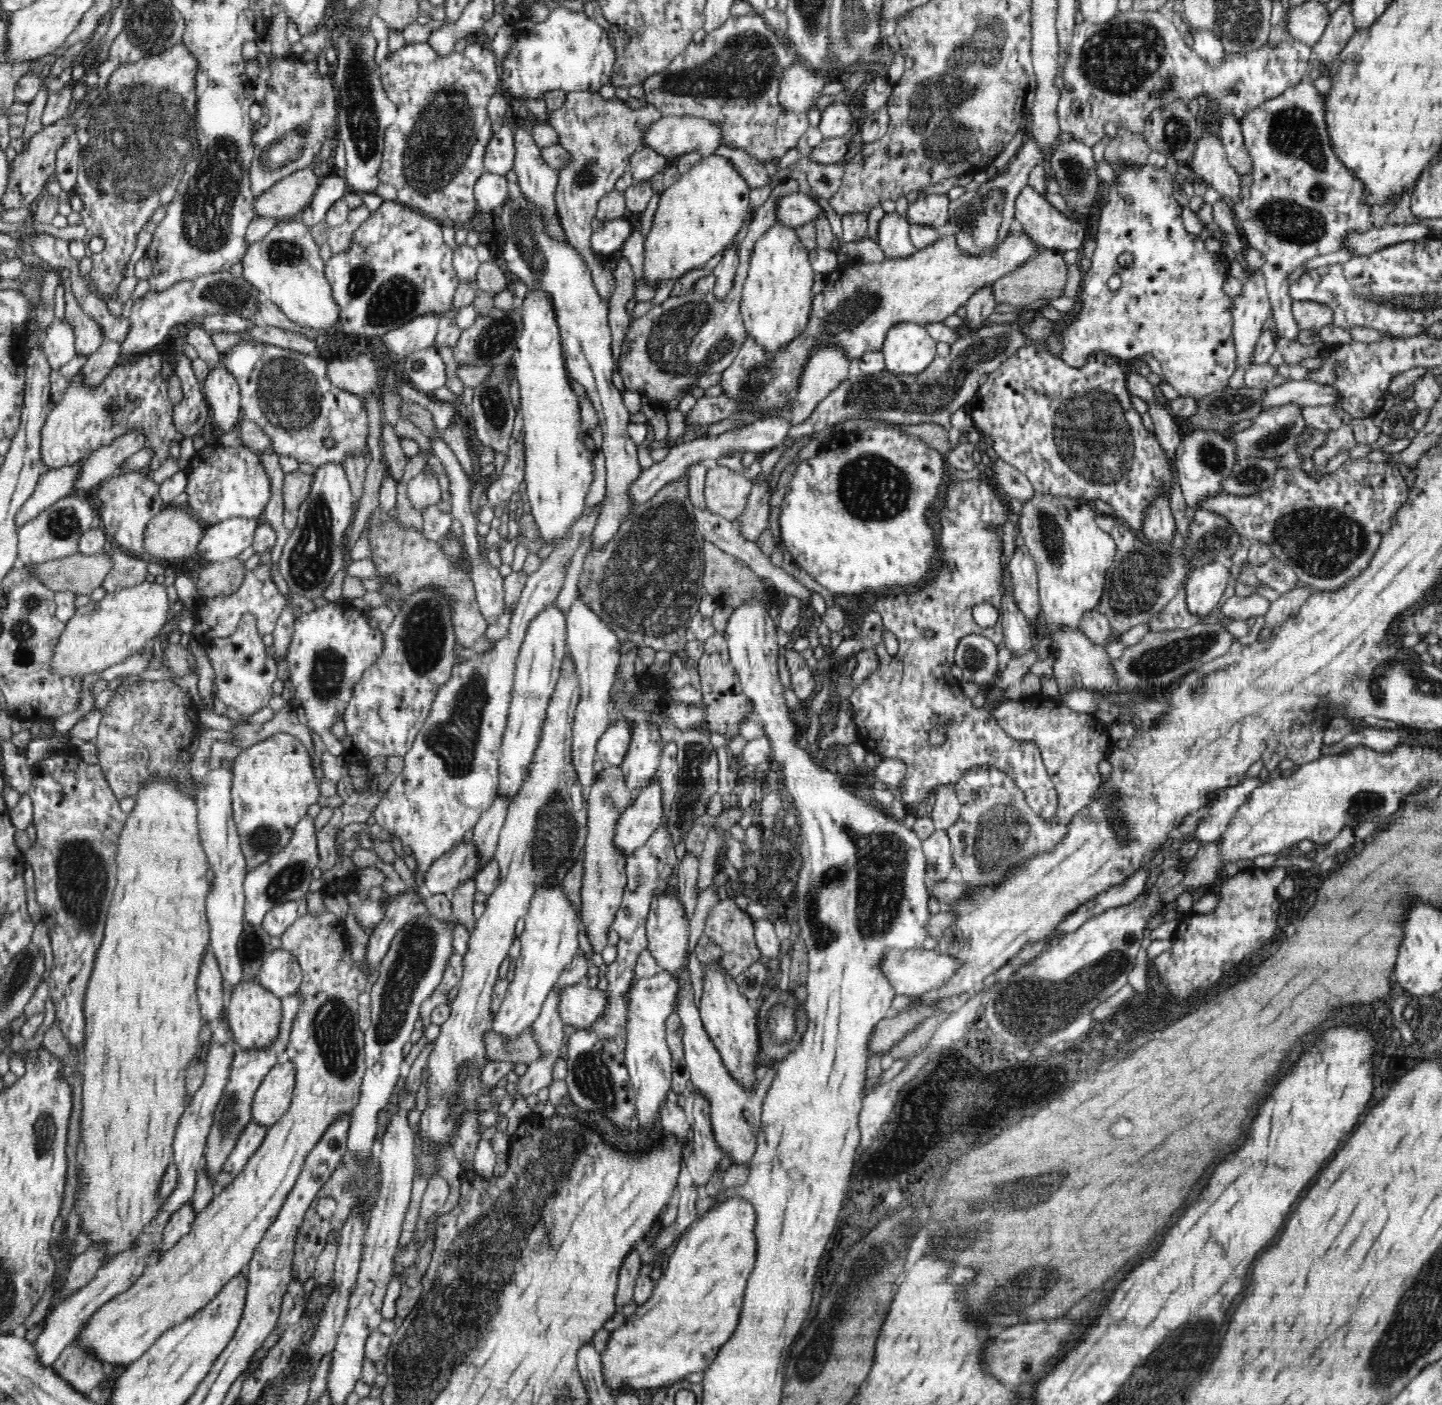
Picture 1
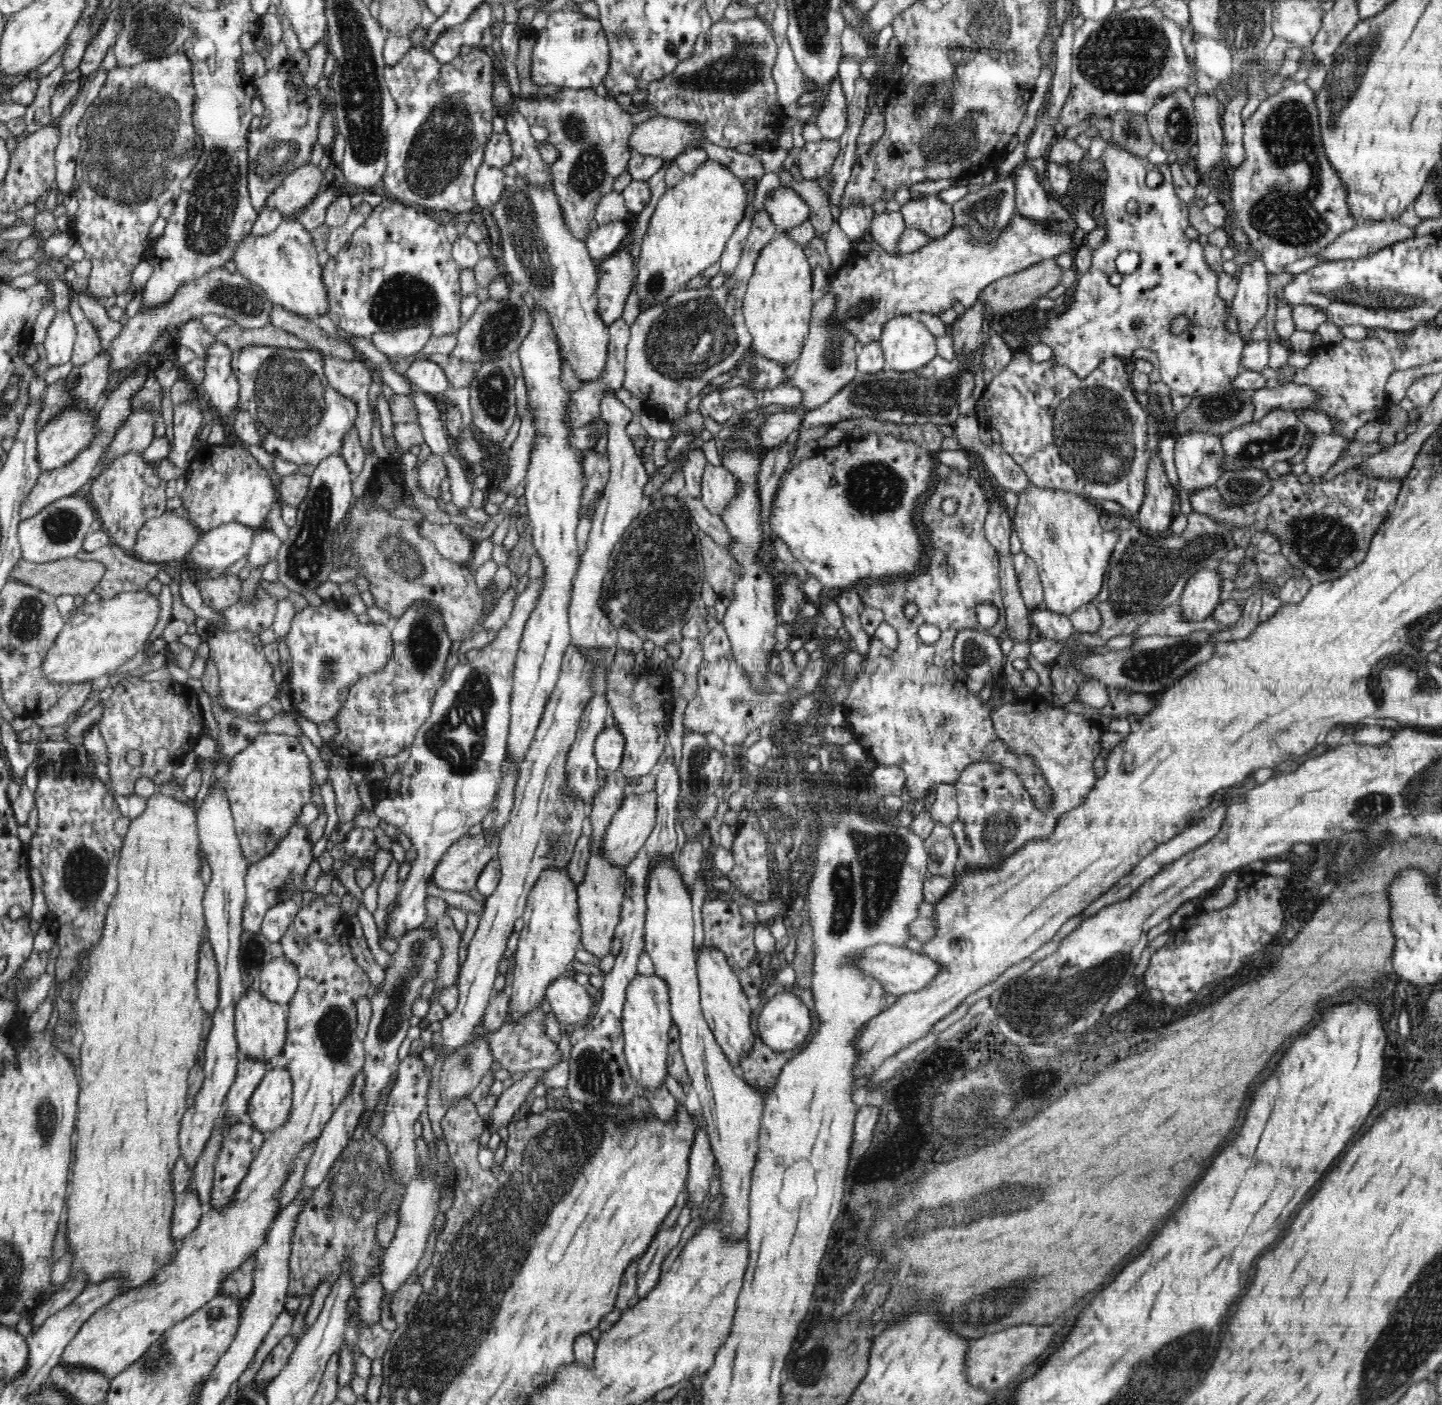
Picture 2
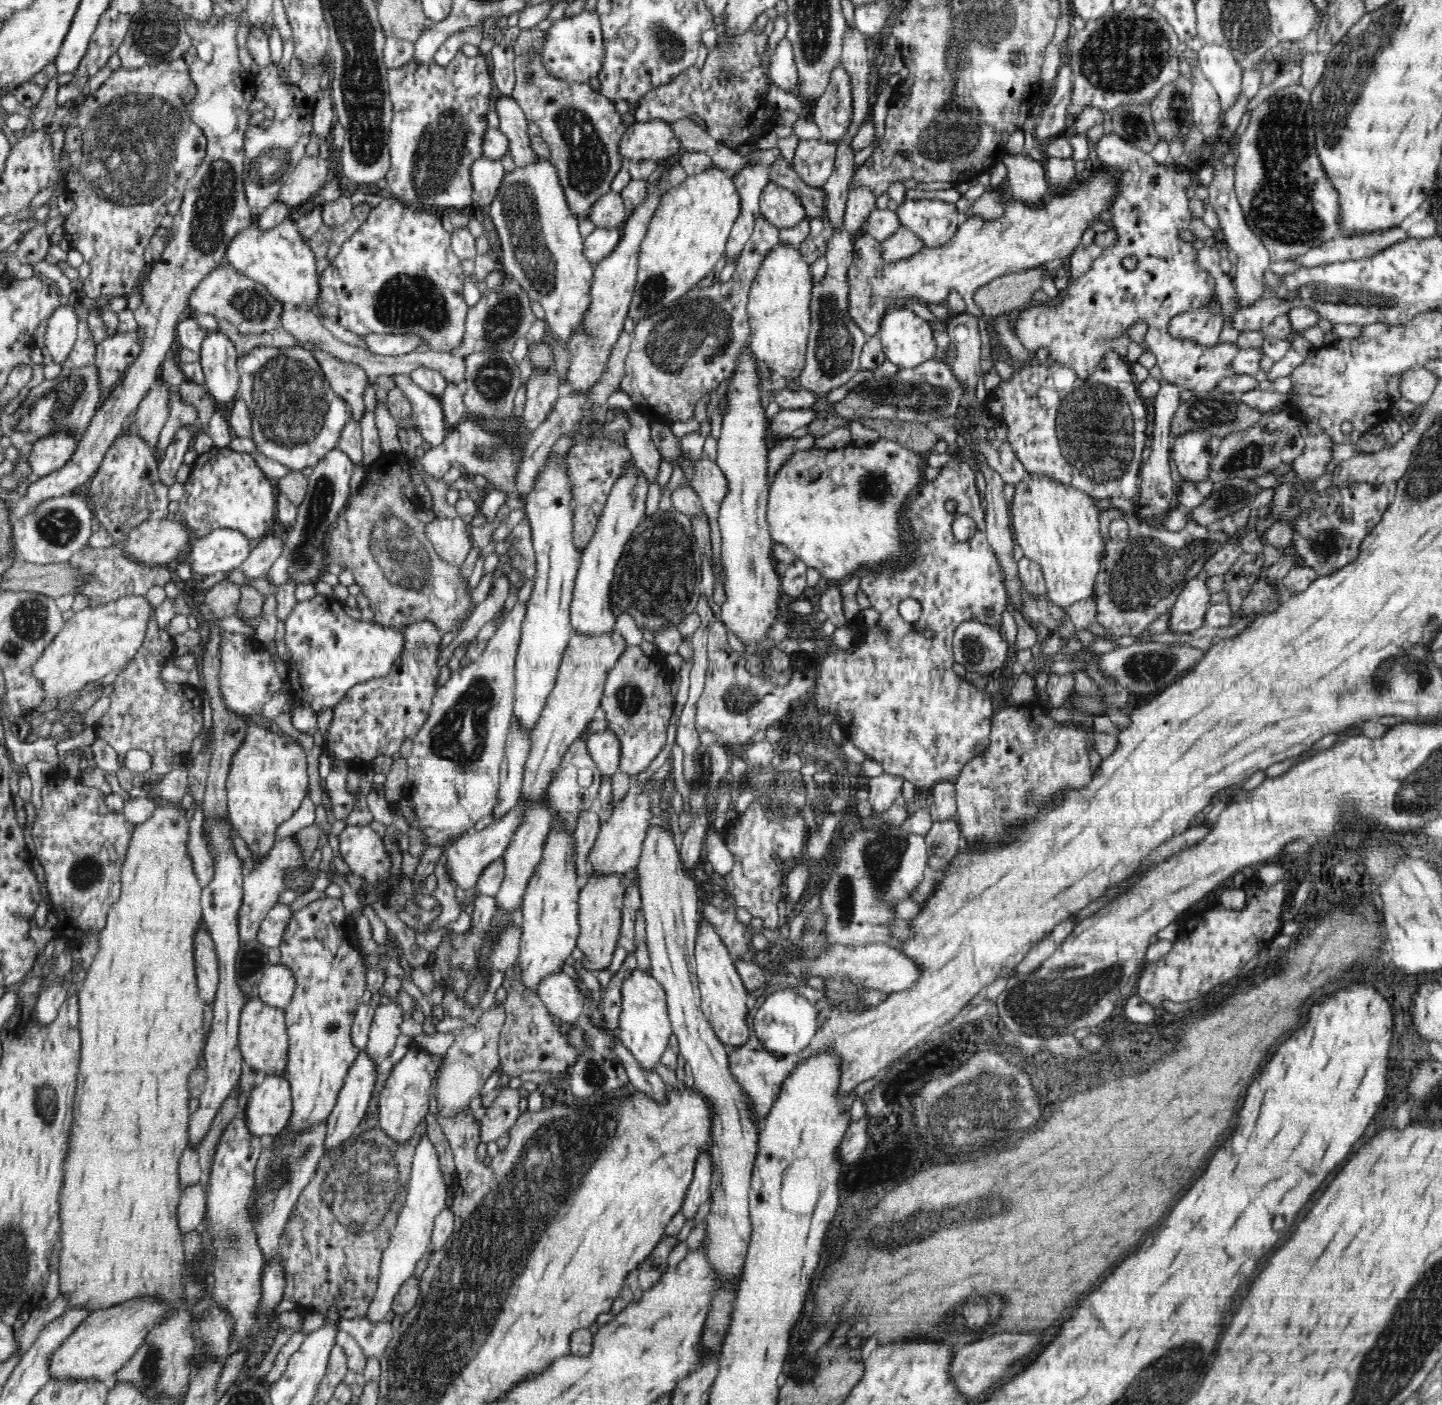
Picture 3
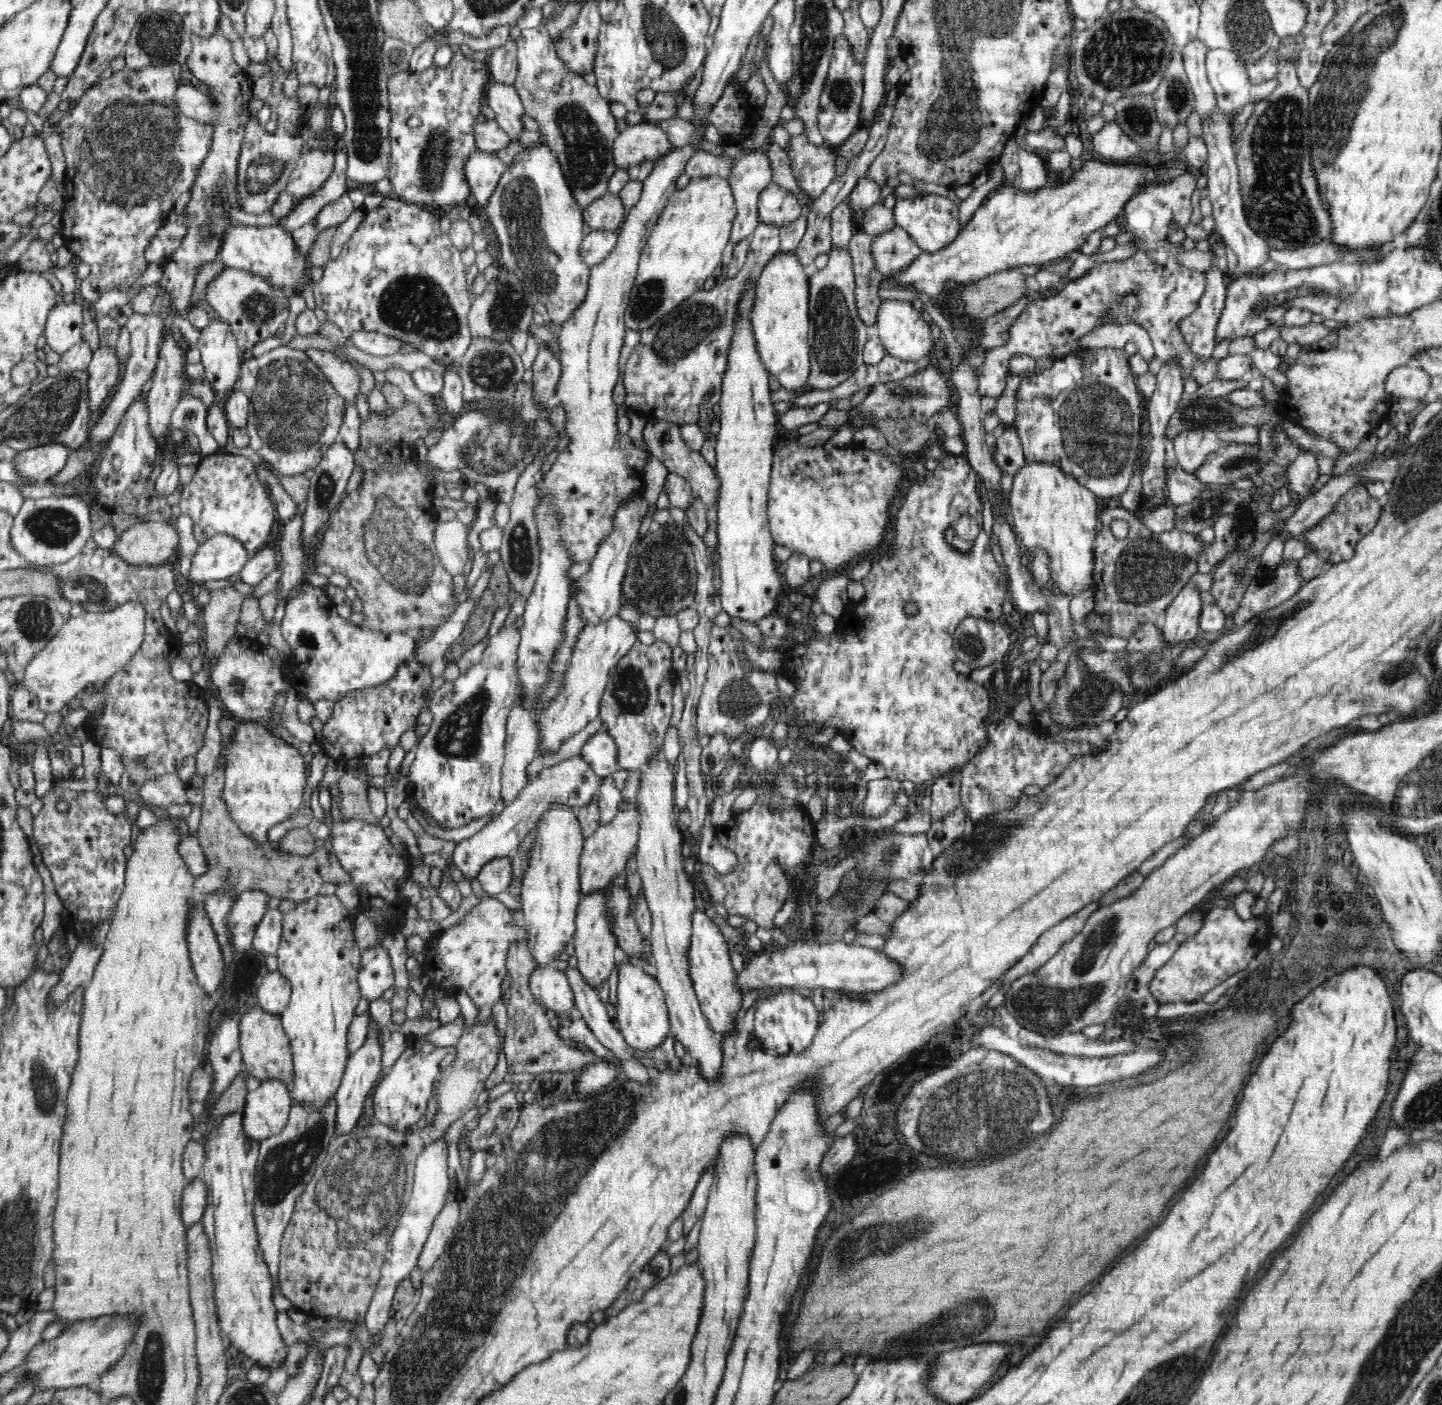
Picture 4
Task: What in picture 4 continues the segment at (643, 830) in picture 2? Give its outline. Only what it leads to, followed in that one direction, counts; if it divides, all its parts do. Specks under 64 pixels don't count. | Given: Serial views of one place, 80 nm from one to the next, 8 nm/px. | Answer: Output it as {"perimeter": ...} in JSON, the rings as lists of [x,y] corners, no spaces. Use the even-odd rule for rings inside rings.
{"perimeter":[[[634,800],[631,802],[621,801],[614,820],[610,824],[600,825],[590,838],[585,839],[578,870],[580,900],[588,893],[606,887],[616,875],[623,874],[630,856],[637,852],[639,820]]]}

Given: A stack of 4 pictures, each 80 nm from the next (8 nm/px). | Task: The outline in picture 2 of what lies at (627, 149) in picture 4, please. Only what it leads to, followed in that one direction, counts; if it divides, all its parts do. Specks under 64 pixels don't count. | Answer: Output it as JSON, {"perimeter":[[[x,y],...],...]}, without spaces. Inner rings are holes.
{"perimeter":[[[655,117],[642,122],[632,132],[628,145],[631,152],[673,161],[686,148],[694,149],[696,142],[706,136],[698,122]]]}

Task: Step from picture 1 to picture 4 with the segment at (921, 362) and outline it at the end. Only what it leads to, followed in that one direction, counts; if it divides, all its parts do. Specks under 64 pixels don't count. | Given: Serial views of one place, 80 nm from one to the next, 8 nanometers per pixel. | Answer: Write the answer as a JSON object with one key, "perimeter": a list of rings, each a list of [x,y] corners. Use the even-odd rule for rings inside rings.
{"perimeter":[[[881,300],[876,326],[878,326],[879,337],[887,354],[894,358],[914,362],[920,358],[926,358],[930,354],[930,350],[934,348],[935,339],[930,333],[930,325],[924,321],[920,311],[916,310],[908,301]]]}

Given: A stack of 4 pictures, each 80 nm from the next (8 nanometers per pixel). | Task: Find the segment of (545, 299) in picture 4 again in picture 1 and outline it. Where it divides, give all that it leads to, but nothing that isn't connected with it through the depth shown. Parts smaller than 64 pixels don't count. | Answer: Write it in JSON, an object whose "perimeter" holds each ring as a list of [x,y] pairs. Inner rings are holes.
{"perimeter":[[[523,194],[519,197],[509,195],[499,214],[505,230],[503,254],[508,272],[522,280],[528,289],[542,289],[548,293],[556,313],[568,375],[584,386],[599,418],[603,434],[601,449],[606,457],[607,492],[593,531],[592,548],[600,550],[614,538],[622,522],[634,514],[636,505],[628,495],[628,488],[632,488],[642,470],[638,462],[637,446],[626,431],[630,413],[624,405],[623,392],[612,384],[614,357],[608,305],[600,298],[590,269],[580,259],[576,249],[566,239],[557,240],[545,232],[539,208],[533,202],[526,200]],[[580,595],[567,612],[566,630],[567,648],[571,653],[580,685],[580,700],[575,710],[571,738],[572,765],[576,771],[578,787],[581,788],[581,796],[583,800],[587,800],[590,786],[596,776],[592,767],[597,758],[598,741],[611,724],[608,704],[610,704],[610,692],[619,666],[621,648],[616,633],[588,609],[588,605],[584,604]]]}

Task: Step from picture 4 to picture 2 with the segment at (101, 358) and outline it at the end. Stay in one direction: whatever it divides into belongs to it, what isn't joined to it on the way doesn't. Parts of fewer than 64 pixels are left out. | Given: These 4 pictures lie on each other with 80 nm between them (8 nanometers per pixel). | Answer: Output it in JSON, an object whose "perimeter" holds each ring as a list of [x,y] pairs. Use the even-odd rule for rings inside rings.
{"perimeter":[[[224,267],[212,270],[198,280],[181,284],[168,302],[140,309],[138,313],[127,320],[120,334],[107,344],[101,344],[102,351],[108,351],[110,355],[110,373],[119,370],[134,370],[136,362],[140,362],[140,356],[146,354],[152,346],[152,342],[160,336],[162,330],[176,327],[192,319],[200,319],[204,315],[217,314],[234,319],[242,329],[262,328],[270,324],[269,314],[274,306],[270,298],[266,296],[264,289],[250,282],[244,275],[236,272],[228,272]]]}

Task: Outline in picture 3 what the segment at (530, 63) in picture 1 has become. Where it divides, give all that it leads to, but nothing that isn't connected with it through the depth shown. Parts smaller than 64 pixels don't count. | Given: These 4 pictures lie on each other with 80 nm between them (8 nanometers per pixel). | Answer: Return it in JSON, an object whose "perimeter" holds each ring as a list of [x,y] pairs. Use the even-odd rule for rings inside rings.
{"perimeter":[[[580,12],[562,20],[556,20],[547,31],[546,44],[542,48],[542,63],[552,76],[578,84],[589,83],[598,77],[604,59],[604,44],[600,18],[597,12]]]}

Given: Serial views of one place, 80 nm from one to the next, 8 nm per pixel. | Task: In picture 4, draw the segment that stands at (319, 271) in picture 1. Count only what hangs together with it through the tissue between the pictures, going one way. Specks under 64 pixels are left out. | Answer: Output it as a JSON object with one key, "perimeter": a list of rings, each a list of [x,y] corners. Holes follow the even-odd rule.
{"perimeter":[[[282,224],[270,226],[234,225],[228,226],[222,240],[219,260],[226,268],[246,270],[248,273],[265,278],[272,286],[285,290],[285,294],[300,294],[306,288],[309,272],[306,255],[298,253],[298,247],[292,238],[292,232],[286,231]]]}

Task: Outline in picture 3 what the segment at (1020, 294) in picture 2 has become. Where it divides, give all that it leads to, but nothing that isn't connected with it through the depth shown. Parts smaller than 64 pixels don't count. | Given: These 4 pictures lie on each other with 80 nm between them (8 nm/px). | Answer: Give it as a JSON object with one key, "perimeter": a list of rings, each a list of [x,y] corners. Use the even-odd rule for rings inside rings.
{"perimeter":[[[1038,267],[1005,274],[980,286],[974,293],[974,303],[988,317],[1017,313],[1033,303],[1034,292],[1040,290],[1042,281],[1050,276],[1056,278],[1056,272]]]}

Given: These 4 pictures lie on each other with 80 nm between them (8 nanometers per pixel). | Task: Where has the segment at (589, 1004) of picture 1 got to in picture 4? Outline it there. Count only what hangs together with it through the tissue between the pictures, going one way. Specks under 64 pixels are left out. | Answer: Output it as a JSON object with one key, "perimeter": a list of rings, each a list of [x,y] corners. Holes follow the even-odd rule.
{"perimeter":[[[554,968],[534,970],[529,988],[550,1015],[564,1018],[577,1015],[575,996],[564,971],[558,972]]]}

